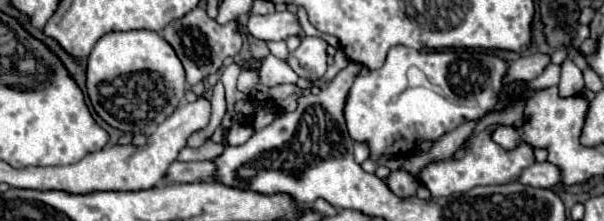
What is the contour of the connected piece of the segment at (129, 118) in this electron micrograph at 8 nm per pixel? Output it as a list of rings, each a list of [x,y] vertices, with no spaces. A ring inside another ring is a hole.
[[[152,30],[104,34],[88,56],[86,90],[100,118],[122,132],[156,128],[184,98],[184,68],[174,48]],[[148,70],[148,72],[144,72]]]

